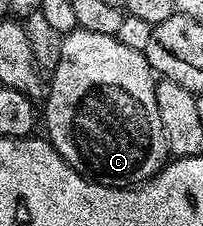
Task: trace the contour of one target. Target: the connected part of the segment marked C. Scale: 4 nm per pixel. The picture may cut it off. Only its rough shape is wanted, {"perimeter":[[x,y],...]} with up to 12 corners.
{"perimeter":[[61,41],[43,131],[87,179],[136,187],[170,158],[143,51]]}

